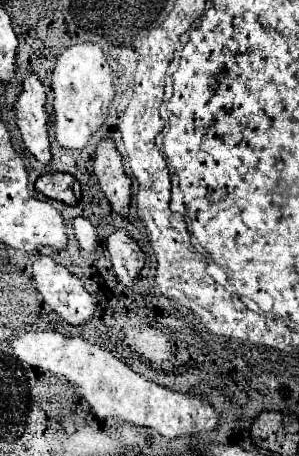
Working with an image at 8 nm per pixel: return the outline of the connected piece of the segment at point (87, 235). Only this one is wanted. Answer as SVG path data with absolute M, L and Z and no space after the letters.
M74 217L72 227L74 227L74 235L84 251L94 251L98 247L96 229L90 225L90 221L86 217Z

